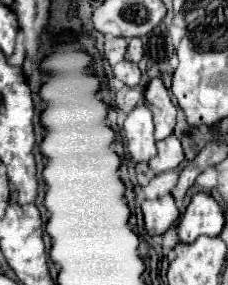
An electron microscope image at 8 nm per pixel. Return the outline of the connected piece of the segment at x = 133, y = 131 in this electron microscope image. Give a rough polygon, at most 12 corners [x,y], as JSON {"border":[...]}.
{"border":[[138,104],[122,126],[134,162],[156,156],[152,112]]}

